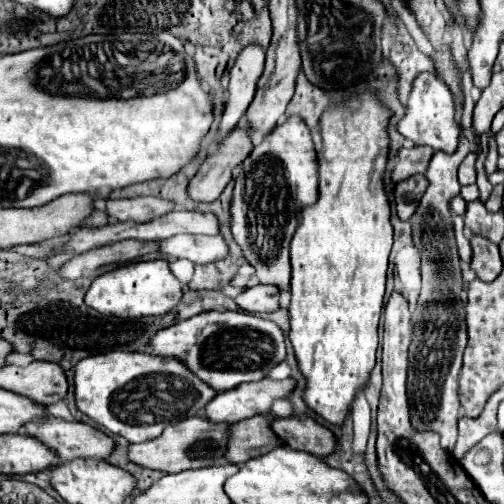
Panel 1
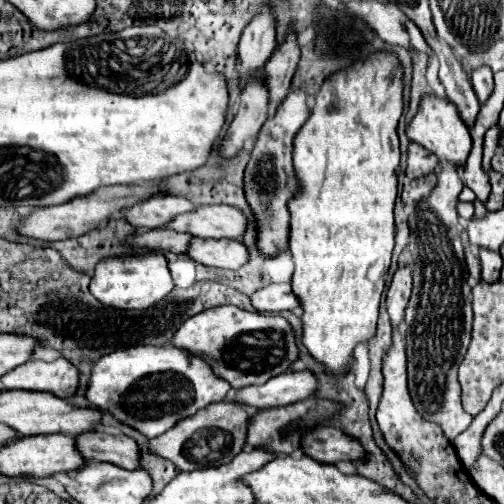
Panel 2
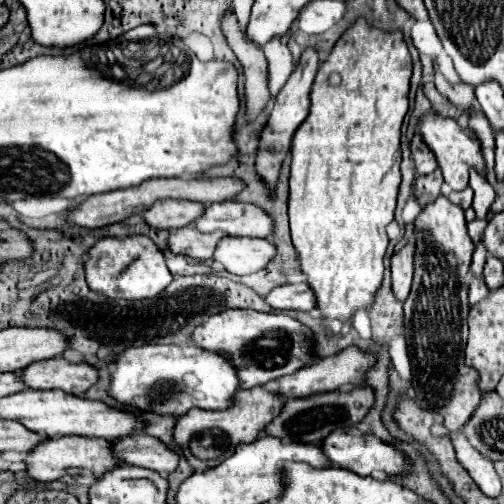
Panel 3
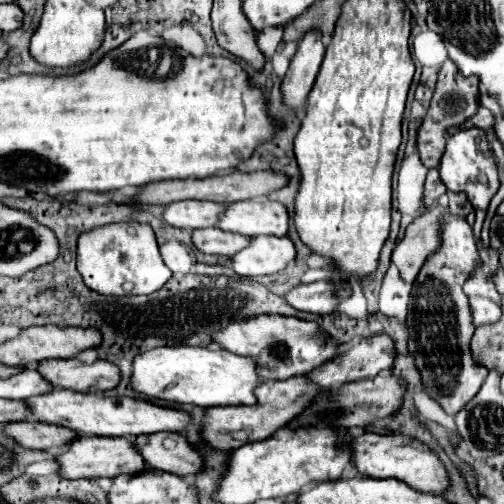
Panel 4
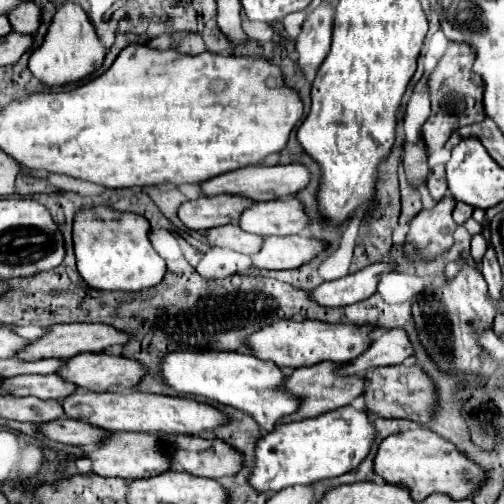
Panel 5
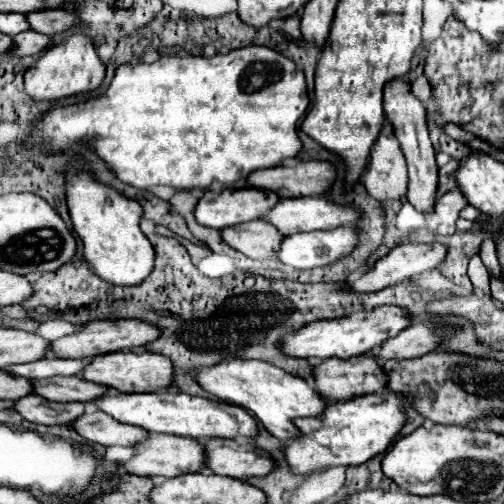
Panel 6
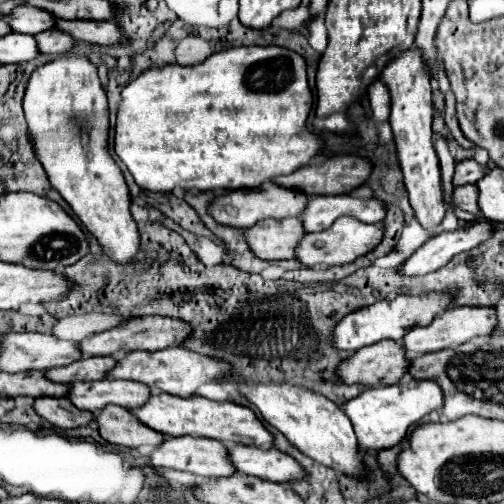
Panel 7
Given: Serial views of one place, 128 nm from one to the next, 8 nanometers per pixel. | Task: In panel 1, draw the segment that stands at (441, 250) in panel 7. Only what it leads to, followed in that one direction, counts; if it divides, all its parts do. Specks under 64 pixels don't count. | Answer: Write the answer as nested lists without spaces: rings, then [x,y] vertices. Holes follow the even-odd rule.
[[[254,284],[250,288],[246,288],[242,294],[238,294],[234,298],[234,302],[250,314],[258,314],[258,312],[274,312],[278,310],[278,288],[272,286],[262,286],[262,284]]]

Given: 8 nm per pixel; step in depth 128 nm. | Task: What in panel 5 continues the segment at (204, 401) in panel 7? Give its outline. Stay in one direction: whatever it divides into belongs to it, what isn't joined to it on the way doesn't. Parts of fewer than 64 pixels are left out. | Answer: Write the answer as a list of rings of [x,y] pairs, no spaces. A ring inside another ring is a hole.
[[[76,390],[66,396],[62,402],[64,414],[74,420],[88,422],[96,428],[112,432],[166,432],[166,434],[200,434],[224,424],[224,416],[208,406],[190,398],[174,398],[160,394],[144,392],[126,392],[126,394],[96,394],[90,390]]]

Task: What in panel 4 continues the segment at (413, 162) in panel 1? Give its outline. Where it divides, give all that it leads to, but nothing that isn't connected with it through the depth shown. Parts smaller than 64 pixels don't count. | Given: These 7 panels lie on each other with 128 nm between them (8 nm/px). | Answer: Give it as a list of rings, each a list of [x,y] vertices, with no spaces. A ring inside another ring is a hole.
[[[446,60],[440,74],[438,74],[438,84],[434,90],[434,98],[430,104],[430,110],[426,118],[422,120],[416,136],[416,148],[420,154],[420,160],[426,168],[436,168],[440,164],[442,152],[444,152],[444,140],[446,140],[446,128],[454,124],[462,124],[476,112],[476,94],[478,94],[478,80],[476,76],[464,78],[458,68],[452,64],[452,60]]]

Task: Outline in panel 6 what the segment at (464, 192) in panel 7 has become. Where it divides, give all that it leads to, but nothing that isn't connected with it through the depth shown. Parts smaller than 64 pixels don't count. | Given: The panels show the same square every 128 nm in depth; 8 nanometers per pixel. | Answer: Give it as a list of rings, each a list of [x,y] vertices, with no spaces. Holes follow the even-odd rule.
[[[452,190],[446,192],[442,198],[436,200],[434,210],[426,214],[426,226],[432,234],[454,234],[456,232],[456,220],[458,212],[466,206],[462,192]]]

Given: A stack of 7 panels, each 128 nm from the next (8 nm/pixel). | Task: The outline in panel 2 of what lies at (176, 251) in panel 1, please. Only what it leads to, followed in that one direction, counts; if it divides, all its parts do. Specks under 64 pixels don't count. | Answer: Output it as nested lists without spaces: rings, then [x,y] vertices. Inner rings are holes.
[[[192,238],[186,248],[186,254],[198,264],[230,270],[238,270],[248,260],[244,244],[232,238]]]

